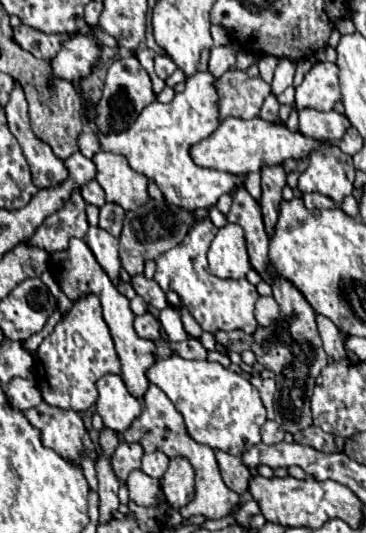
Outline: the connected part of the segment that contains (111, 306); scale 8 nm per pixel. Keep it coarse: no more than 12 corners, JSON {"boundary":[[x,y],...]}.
{"boundary":[[84,239],[50,253],[48,269],[74,303],[96,295],[122,379],[144,399],[156,343],[136,335],[128,299]]}

